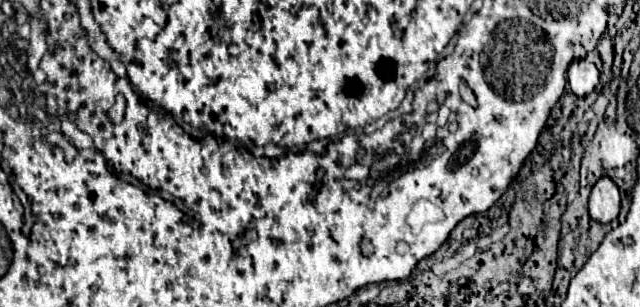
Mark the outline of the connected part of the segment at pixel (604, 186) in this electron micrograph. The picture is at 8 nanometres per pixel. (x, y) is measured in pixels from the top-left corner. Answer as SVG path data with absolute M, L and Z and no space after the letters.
M601 178L589 196L589 216L595 222L609 224L621 212L621 192L611 178Z

